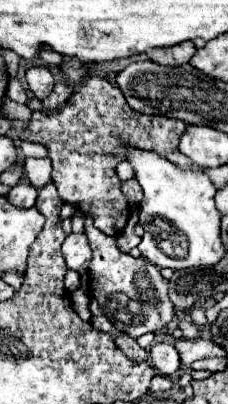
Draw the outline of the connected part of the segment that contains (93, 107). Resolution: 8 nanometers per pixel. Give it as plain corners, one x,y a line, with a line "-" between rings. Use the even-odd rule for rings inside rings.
91,76
75,88
67,104
57,108
55,114
45,114
41,110
33,112
19,138
43,144
49,150
49,158
53,162
53,184
65,202
77,206
79,210
89,210
95,226
107,236
119,236
127,226
131,210
115,172
117,164
127,160
125,146
155,150
161,158
187,170
193,164
179,152
179,138
185,128
187,122
183,120
167,116
139,116
139,112
127,108
127,102
115,84
105,78

